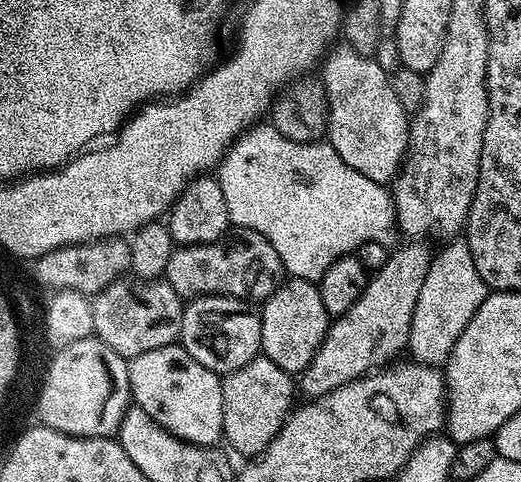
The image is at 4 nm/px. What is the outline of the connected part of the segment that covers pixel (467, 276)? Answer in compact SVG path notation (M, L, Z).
M452 240L443 246L446 247L439 254L437 251L433 255L428 276L424 276L408 343L408 354L413 361L436 367L441 367L448 360L456 340L460 340L460 332L468 328L468 320L472 320L476 308L480 308L488 293L480 272L476 272L476 264L466 241Z

